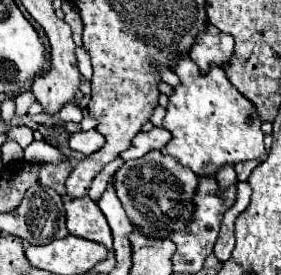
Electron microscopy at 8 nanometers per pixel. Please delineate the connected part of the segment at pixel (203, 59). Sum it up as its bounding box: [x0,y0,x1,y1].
[189,25,233,73]

